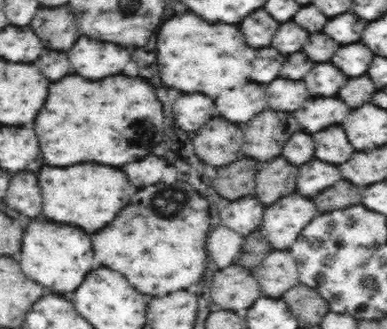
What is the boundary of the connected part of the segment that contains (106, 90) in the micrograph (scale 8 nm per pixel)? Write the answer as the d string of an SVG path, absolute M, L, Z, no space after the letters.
M68 75L50 85L48 101L38 113L34 129L48 165L94 161L118 167L150 155L150 149L162 141L162 125L166 125L166 113L162 113L154 87L144 79L112 75L102 81L86 81Z

